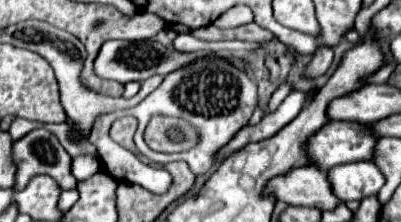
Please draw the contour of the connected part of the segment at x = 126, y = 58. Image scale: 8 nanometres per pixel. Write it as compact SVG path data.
M108 40L102 48L100 54L94 60L94 72L100 78L106 80L116 80L116 82L130 82L130 80L146 80L154 74L168 74L176 68L182 68L184 64L190 64L196 56L194 54L182 54L176 52L174 48L164 48L160 42L156 40L146 40L146 50L144 50L144 42L138 40Z

